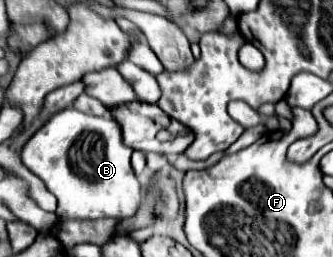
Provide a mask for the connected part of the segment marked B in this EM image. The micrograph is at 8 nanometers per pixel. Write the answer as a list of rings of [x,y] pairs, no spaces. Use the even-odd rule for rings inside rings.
[[[64,108],[38,128],[22,146],[22,164],[34,172],[58,198],[58,218],[130,218],[142,202],[140,182],[130,166],[132,150],[124,146],[116,118],[92,116]]]

